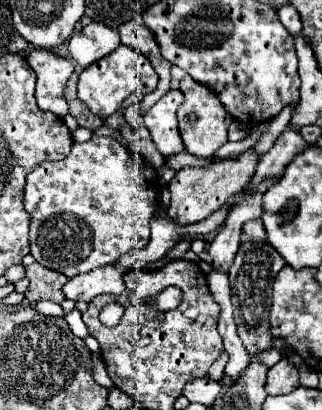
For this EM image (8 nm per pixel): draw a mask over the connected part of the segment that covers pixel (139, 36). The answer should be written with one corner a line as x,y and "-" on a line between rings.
140,21
122,23
122,27
118,29
118,33
120,33
124,45
134,47
136,51
140,51
144,57
150,59
150,63
154,65
154,69
156,69
156,73
160,77
158,89
152,95
146,95
144,101
140,104
140,115
145,116
150,107
170,89
170,67
172,67
172,63
162,57
160,45
158,45
154,33
144,23
140,23

